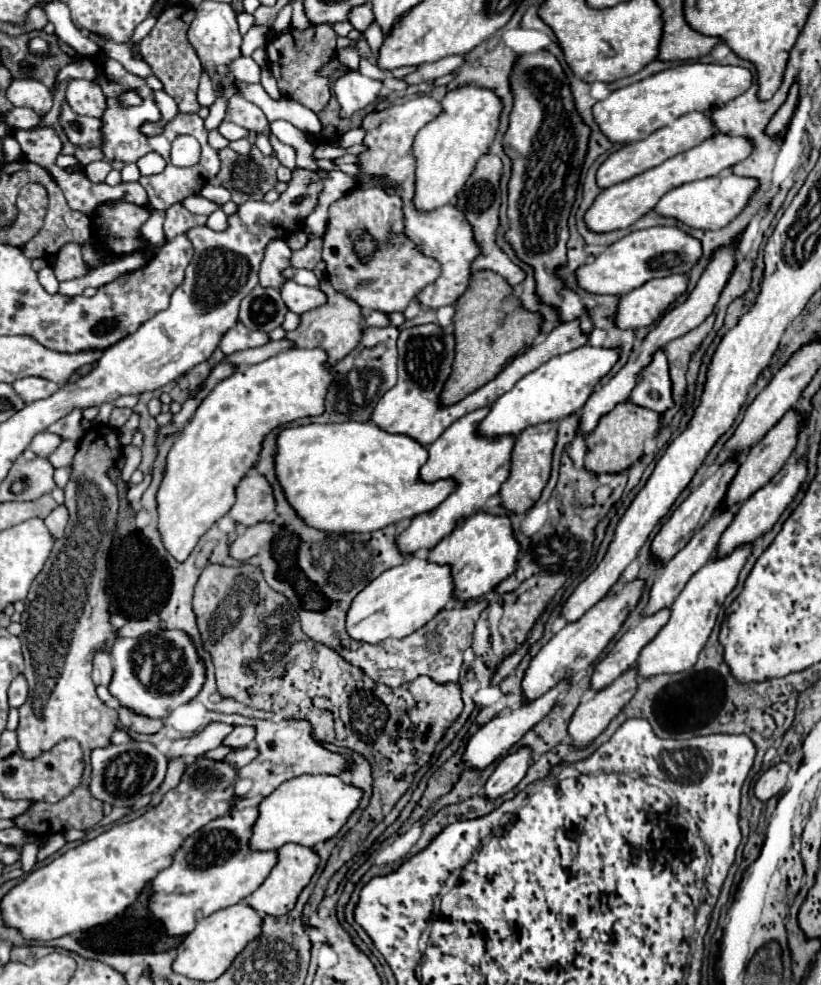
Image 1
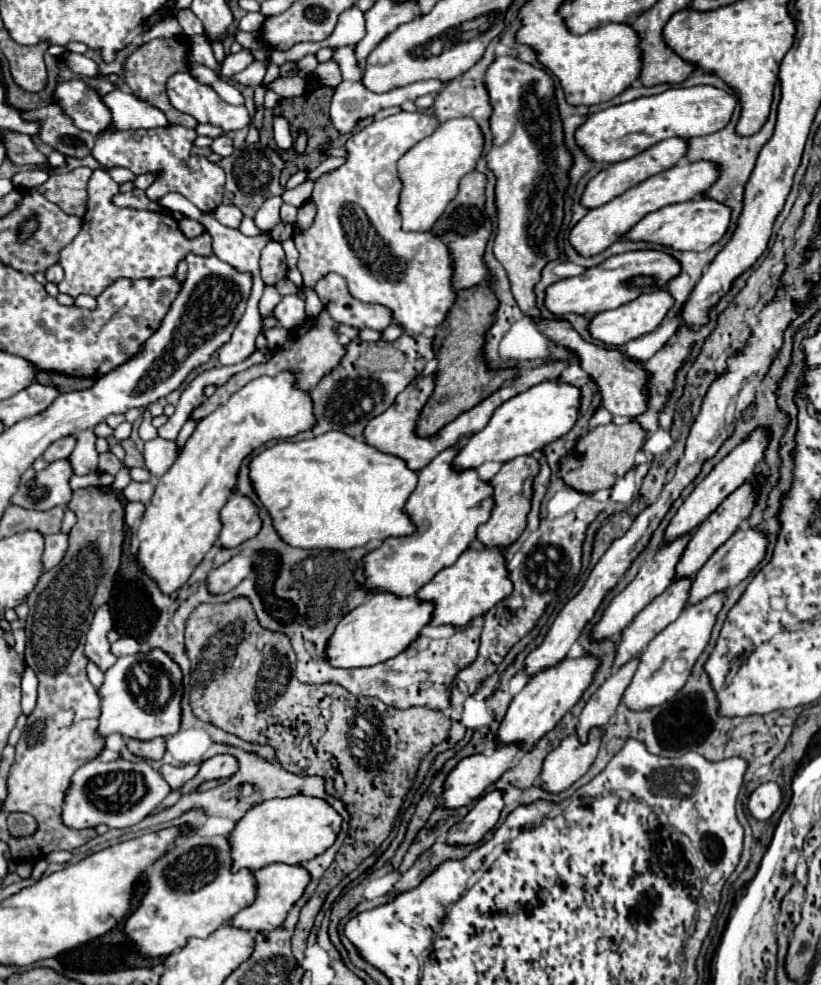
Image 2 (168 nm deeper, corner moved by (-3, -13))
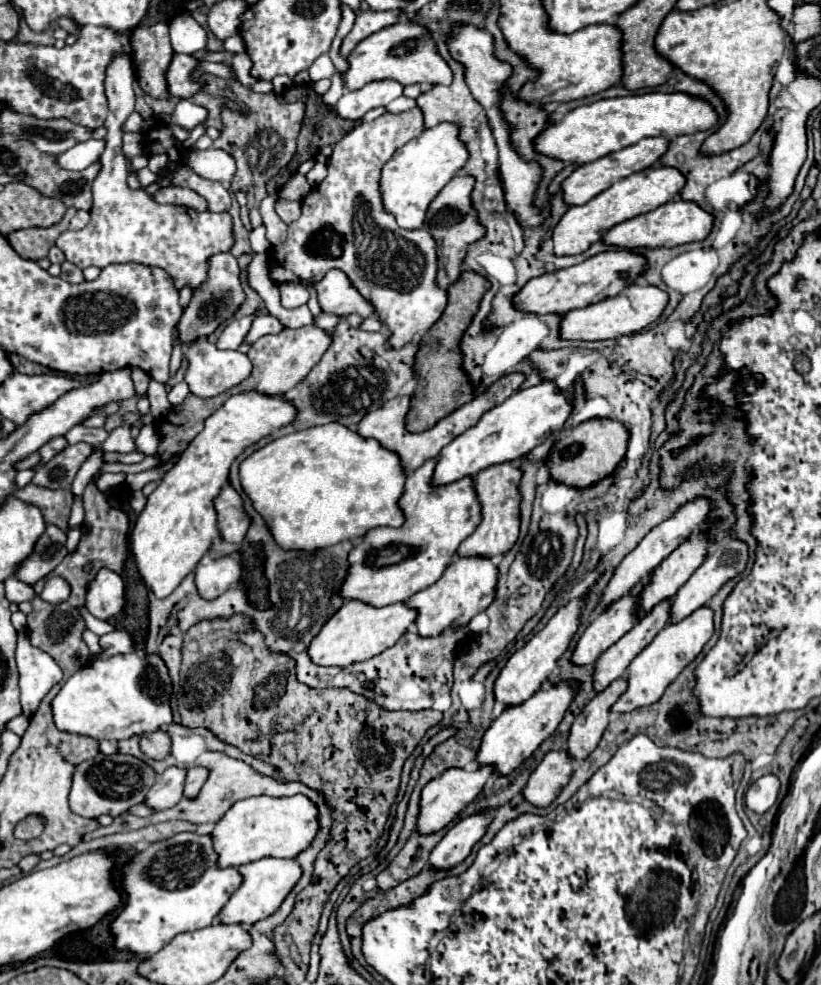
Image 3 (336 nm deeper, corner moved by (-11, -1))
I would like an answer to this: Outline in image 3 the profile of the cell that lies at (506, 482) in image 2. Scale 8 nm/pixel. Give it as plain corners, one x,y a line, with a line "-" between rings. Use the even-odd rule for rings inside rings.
509,462
491,466
473,476
473,484
477,490
477,500
481,502
481,524
477,530
457,548
457,556
481,556
493,558
505,554
513,548
519,536
519,492
517,484
521,480
521,470
511,466

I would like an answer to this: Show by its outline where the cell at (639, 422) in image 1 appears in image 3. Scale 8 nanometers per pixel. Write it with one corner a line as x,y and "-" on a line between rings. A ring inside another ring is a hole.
609,418
587,420
575,428
571,428
565,438
561,438
553,444
553,448
549,452
549,458
551,458
549,476
555,482
567,484
573,488
591,486
617,470
619,462
625,456
627,440
629,440
629,432
617,420
609,420

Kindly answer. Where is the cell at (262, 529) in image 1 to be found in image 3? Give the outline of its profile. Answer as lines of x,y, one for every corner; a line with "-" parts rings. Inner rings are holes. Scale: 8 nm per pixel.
225,556
225,558
217,558
209,566
199,564
193,574
195,574
195,586
199,596
205,600
215,600
231,584
241,580
243,570
237,556

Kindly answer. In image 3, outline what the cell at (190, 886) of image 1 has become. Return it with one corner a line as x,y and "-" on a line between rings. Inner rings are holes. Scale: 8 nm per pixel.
183,832
151,844
137,852
119,874
127,900
109,930
117,950
133,952
139,958
153,956
181,932
211,926
213,918
243,880
235,868
217,868
211,836
199,836
193,832

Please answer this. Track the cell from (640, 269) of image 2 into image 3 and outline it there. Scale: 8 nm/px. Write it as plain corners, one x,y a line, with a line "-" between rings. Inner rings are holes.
607,250
607,252
601,252
581,264
571,266
571,268
555,270
555,272
549,272
549,274
529,280
521,290
517,290
511,296
511,302
513,302
515,310
519,310
523,314
539,314
539,316
565,314
569,310
585,308
599,300
617,296
627,286
641,282
645,270
647,270
645,258
641,258
629,250

